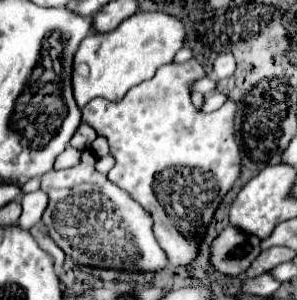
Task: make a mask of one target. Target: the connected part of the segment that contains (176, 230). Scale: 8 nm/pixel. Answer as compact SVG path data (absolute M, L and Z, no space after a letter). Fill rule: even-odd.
M189 59L185 63L169 63L159 67L153 79L129 89L129 93L121 101L99 97L89 101L81 109L83 123L93 127L99 137L105 137L109 141L115 165L107 173L107 179L125 189L145 211L151 213L155 221L153 229L157 233L157 241L165 249L173 267L187 267L197 259L199 245L207 235L219 203L241 173L243 148L235 130L235 115L239 107L233 99L227 99L225 105L213 113L201 113L199 109L195 109L191 103L191 85L203 77L207 77L207 71L199 65L197 59ZM165 169L183 169L183 173L163 173Z

